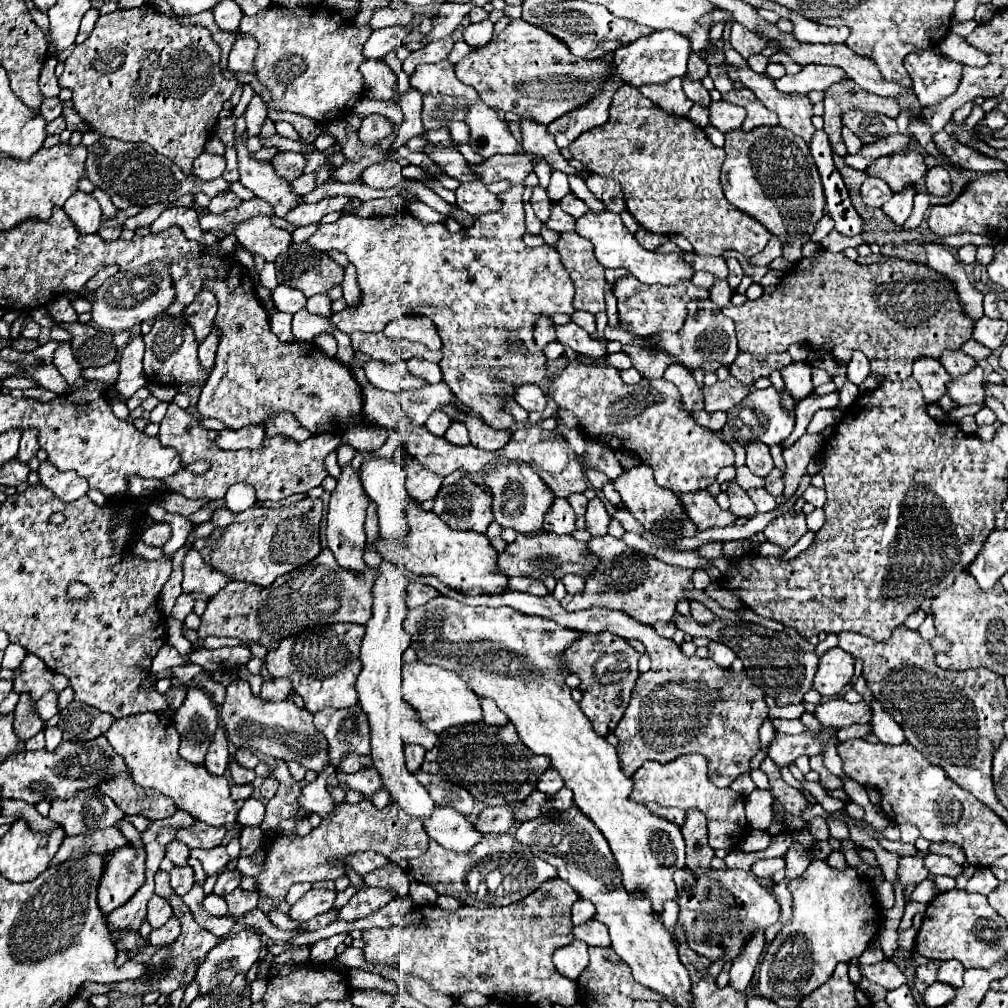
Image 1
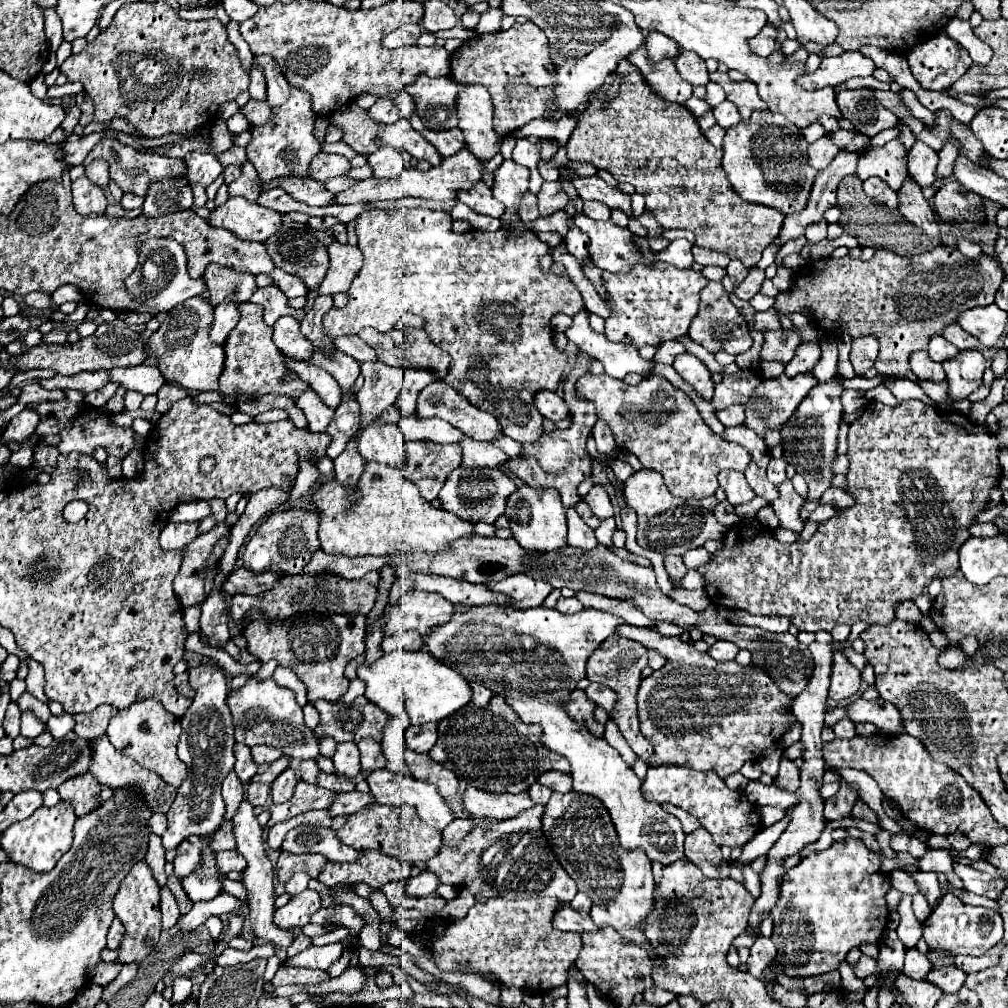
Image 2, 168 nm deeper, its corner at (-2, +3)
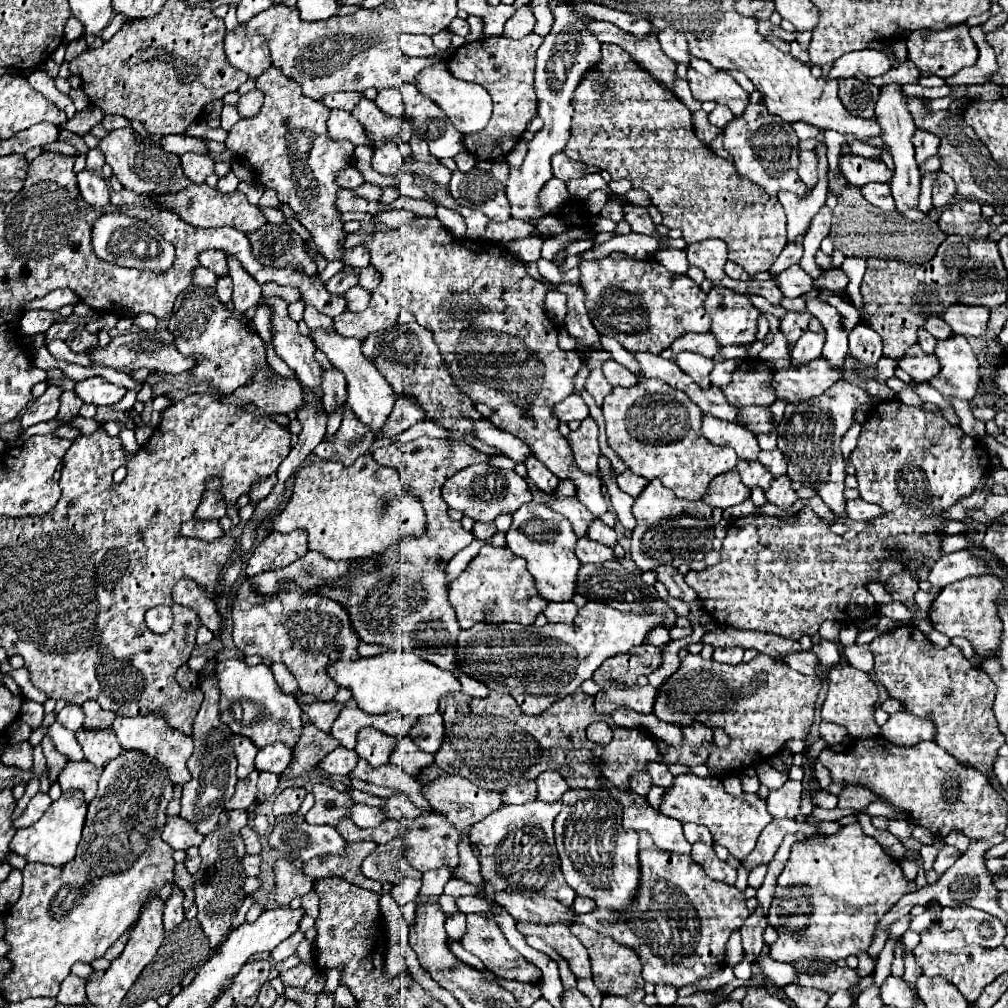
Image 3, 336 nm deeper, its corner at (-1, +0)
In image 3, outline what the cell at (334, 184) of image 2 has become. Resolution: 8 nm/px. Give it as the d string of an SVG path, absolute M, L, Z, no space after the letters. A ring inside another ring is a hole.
M364 182L364 184L362 184L362 188L354 188L354 192L356 192L358 196L362 196L362 198L370 201L379 201L382 190L381 187L375 184Z

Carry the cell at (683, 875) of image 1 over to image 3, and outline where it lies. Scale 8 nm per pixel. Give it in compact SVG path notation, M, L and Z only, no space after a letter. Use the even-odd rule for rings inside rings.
M656 846L648 850L640 850L640 866L642 866L640 890L630 908L622 912L596 908L584 916L574 916L574 922L588 926L616 940L618 944L626 944L634 948L642 960L642 978L650 984L672 984L676 988L682 988L688 984L696 984L698 980L724 968L726 942L730 934L738 930L744 924L744 920L750 916L744 894L736 886L710 880L702 870L702 866L696 864L690 856L670 854L670 852L658 850Z

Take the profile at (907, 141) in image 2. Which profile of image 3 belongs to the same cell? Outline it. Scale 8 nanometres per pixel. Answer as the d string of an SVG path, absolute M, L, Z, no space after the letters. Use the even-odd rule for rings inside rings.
M888 84L888 86L882 86L880 90L882 90L882 94L880 94L880 100L876 104L878 124L882 128L880 138L890 148L890 154L892 154L892 160L894 160L894 178L890 182L890 188L892 188L892 196L894 196L894 202L896 202L896 210L906 212L906 210L918 206L918 196L920 196L920 172L918 172L918 166L916 166L916 160L914 160L914 146L912 146L912 136L916 132L916 126L914 126L912 116L906 108L904 94L900 92L900 86Z

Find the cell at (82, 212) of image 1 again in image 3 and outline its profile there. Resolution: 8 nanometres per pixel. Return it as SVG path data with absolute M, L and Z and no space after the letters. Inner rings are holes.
M82 170L78 174L78 190L82 200L90 204L92 210L102 210L110 202L110 188L98 172Z

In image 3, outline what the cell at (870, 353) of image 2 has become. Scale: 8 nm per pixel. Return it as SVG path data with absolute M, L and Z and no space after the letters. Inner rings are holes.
M858 324L850 336L850 356L862 366L874 366L882 358L882 340L866 324Z

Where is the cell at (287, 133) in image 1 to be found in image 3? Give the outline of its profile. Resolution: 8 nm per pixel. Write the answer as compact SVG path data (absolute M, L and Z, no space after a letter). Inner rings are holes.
M362 98L354 110L352 110L352 116L362 124L366 136L370 138L372 146L378 148L390 140L394 140L396 136L400 136L400 130L402 130L402 118L390 118L386 116L384 112L380 112L380 108L372 102L372 100L366 100Z

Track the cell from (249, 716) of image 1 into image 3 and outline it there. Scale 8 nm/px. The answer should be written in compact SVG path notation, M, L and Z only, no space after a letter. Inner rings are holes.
M224 660L216 666L220 686L220 718L238 736L246 736L256 748L264 748L274 742L282 742L294 748L302 736L300 706L292 694L286 694L274 680L268 666L246 666L242 660Z

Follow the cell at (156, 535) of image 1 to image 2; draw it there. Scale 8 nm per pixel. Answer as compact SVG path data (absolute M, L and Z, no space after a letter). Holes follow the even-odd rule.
M167 523L161 533L163 549L181 549L199 537L199 523Z

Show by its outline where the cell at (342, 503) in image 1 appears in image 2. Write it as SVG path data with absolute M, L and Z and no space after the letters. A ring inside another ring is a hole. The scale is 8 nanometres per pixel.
M351 437L345 451L339 457L333 459L333 465L335 465L337 481L341 481L343 485L349 485L349 487L357 485L357 481L359 481L363 469L365 469L363 457L357 449L357 437Z

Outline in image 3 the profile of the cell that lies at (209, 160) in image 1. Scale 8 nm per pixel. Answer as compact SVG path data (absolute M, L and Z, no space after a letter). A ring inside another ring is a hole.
M188 152L184 156L180 156L182 160L182 170L184 174L194 182L194 184L202 184L210 174L214 174L214 160L208 154L194 154Z

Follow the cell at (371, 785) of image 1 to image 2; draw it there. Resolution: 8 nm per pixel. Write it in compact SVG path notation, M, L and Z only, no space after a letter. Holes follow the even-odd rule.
M365 737L363 741L357 743L359 751L361 751L361 767L363 771L375 771L375 769L385 769L387 759L383 755L383 747L377 741L371 741L369 737Z

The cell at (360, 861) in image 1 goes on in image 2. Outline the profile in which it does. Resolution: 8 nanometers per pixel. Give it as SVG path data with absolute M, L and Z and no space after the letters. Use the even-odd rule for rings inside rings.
M299 825L291 829L285 835L283 849L295 855L319 853L329 861L339 861L339 863L351 863L359 855L359 851L341 843L333 829L319 825Z

